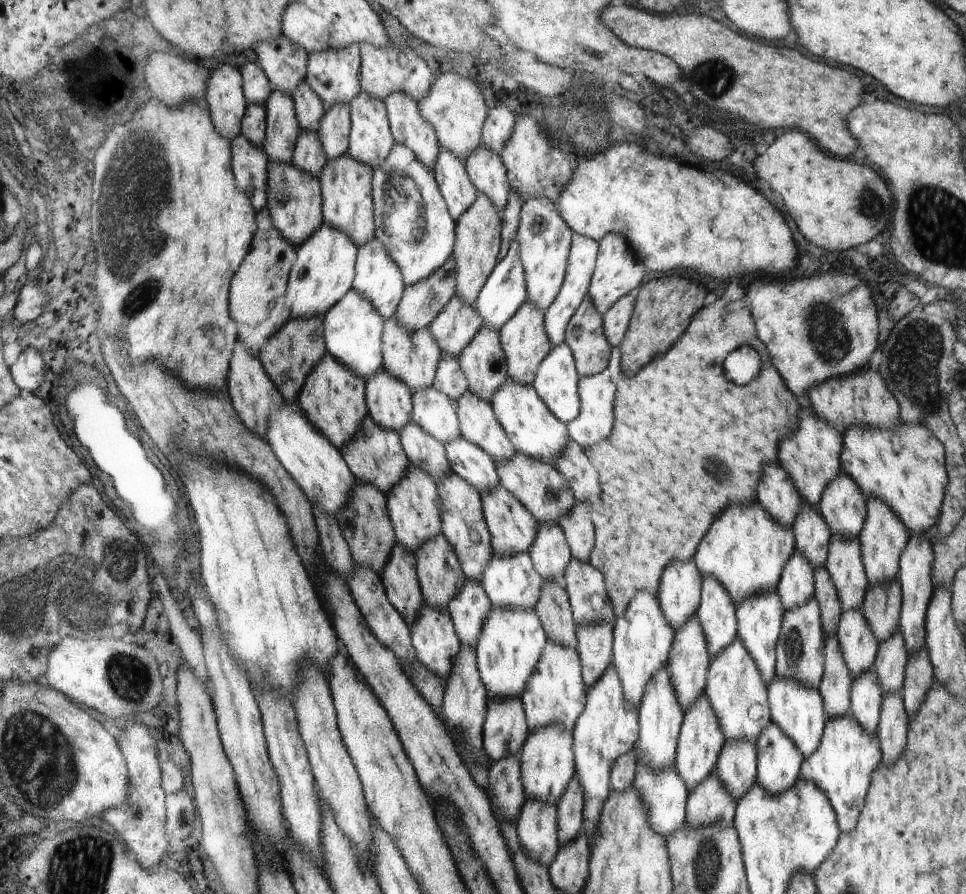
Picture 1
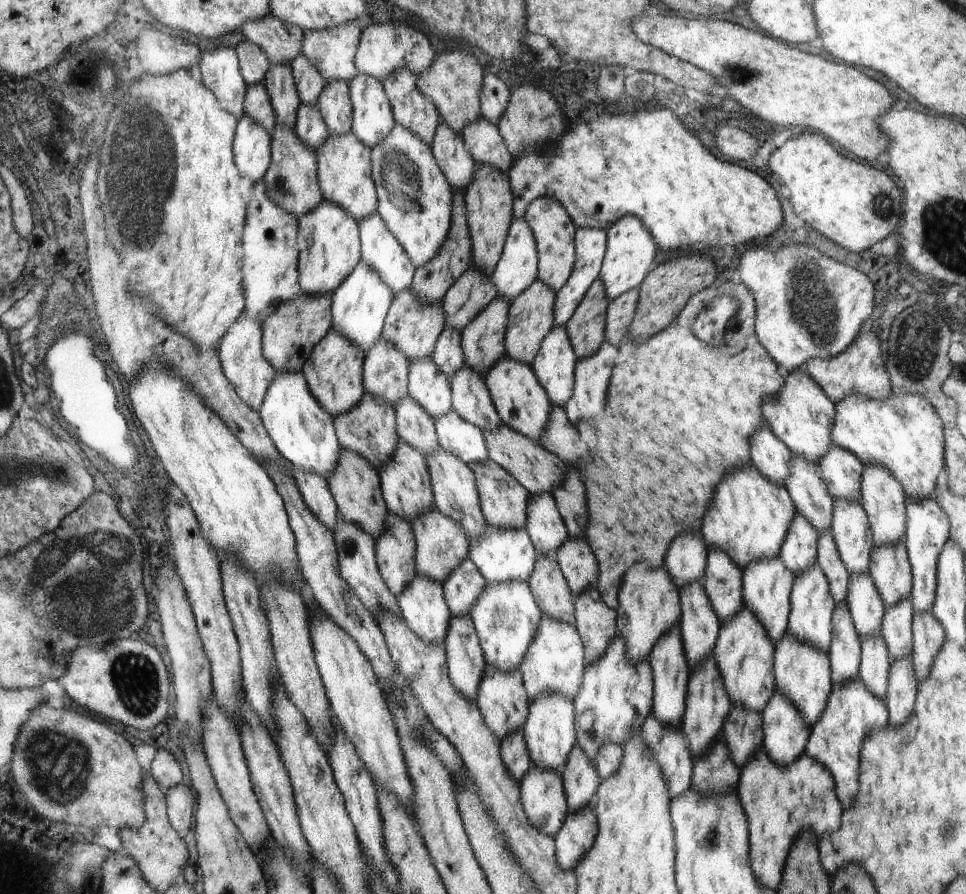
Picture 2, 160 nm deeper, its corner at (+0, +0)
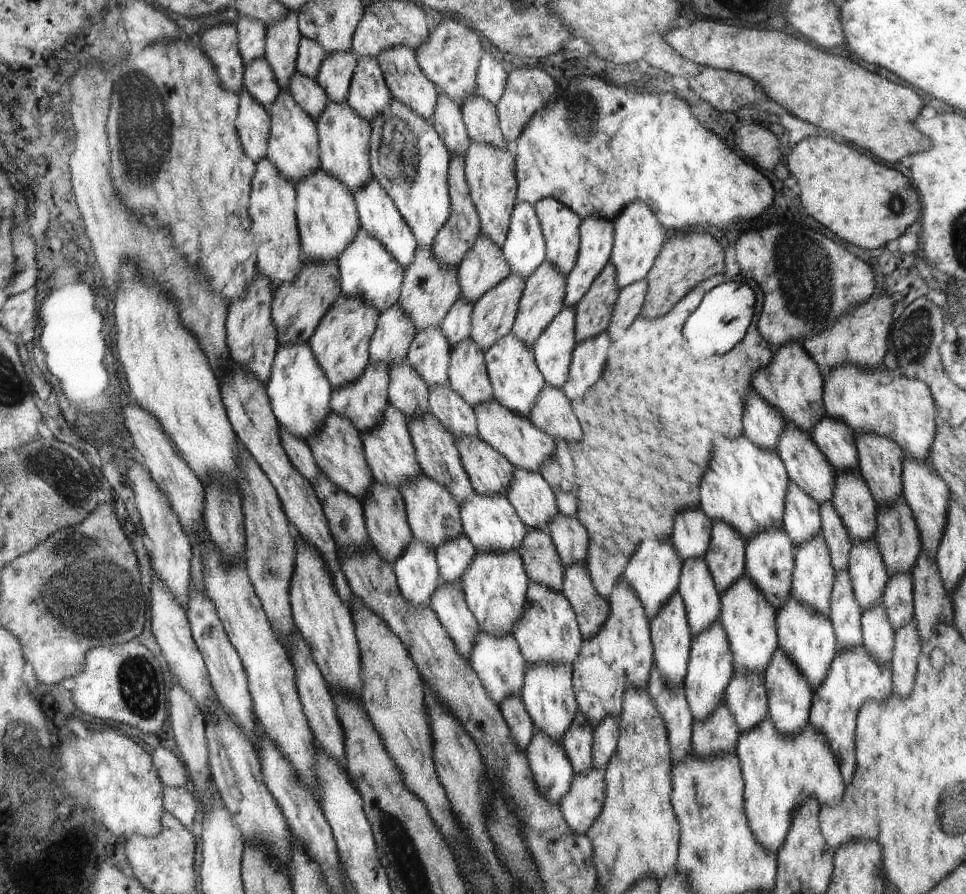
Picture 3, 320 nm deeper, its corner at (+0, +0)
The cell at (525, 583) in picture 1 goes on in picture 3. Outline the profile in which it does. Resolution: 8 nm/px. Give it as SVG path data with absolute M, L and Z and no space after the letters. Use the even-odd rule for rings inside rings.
M474 490L474 495L464 501L459 507L462 516L464 534L475 545L476 552L518 551L526 540L527 525L520 520L519 513L506 495L480 494Z

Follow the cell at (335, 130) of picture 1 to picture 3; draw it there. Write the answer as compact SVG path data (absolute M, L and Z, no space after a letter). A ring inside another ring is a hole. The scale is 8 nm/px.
M352 50L336 51L325 56L315 79L326 91L330 101L346 103L357 66L358 56Z

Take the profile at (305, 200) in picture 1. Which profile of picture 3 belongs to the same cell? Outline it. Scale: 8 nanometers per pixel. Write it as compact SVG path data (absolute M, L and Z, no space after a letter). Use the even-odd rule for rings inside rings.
M280 91L269 106L270 128L267 158L294 184L314 175L322 166L319 156L319 133L315 120L293 99L289 91Z

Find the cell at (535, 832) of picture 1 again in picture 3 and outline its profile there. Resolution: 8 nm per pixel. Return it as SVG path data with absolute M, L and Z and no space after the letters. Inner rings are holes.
M535 730L525 753L540 792L549 801L559 804L575 775L561 740L555 741L544 731Z

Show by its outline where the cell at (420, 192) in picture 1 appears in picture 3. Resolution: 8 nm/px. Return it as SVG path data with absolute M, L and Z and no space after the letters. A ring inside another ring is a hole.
M392 98L390 107L382 115L371 120L370 163L371 171L376 172L376 180L386 189L404 220L410 225L418 245L432 244L442 225L450 216L451 200L448 186L448 171L451 154L444 144L443 137L435 129L432 119L417 115L409 106Z

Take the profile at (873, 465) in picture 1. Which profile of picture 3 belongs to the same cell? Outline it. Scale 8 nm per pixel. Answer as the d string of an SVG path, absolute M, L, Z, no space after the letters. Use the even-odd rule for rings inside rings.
M885 365L869 369L844 366L823 378L826 416L847 424L858 436L880 435L892 439L903 450L904 458L912 457L919 463L929 462L929 452L937 430L937 418L931 390L924 381L905 377L899 371L892 371Z

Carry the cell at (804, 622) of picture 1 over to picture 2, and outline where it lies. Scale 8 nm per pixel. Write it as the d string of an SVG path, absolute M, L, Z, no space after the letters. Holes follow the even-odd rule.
M818 561L814 562L796 575L795 588L791 596L791 626L788 634L794 635L801 641L806 641L820 650L828 652L832 640L832 615L835 607L829 589L829 580L826 578Z

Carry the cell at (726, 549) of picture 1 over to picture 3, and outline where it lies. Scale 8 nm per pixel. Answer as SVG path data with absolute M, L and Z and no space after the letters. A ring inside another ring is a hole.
M742 434L738 438L720 438L716 444L716 460L712 460L712 472L704 476L704 511L713 522L722 519L730 523L746 540L755 538L772 527L782 527L784 503L789 483L786 465L776 448L762 448Z

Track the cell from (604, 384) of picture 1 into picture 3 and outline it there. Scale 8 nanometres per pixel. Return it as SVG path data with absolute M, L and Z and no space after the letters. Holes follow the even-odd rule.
M606 330L595 338L576 342L568 380L561 388L570 400L580 398L602 376L610 346L608 336Z

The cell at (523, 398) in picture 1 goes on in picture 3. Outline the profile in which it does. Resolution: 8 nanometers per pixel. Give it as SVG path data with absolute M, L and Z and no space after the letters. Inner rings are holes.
M510 332L484 353L494 400L529 418L532 405L535 403L542 387L547 384L547 380L536 364L531 347Z

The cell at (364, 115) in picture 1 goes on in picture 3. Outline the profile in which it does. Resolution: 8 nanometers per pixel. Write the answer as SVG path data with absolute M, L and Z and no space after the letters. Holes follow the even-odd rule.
M359 57L346 102L369 123L390 107L390 89L374 57Z

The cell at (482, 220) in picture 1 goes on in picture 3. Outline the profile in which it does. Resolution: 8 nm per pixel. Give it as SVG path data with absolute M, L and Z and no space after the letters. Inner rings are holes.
M471 141L464 157L469 193L475 204L479 220L482 222L482 232L500 248L507 240L508 222L511 222L511 216L515 210L514 202L518 200L514 154L510 150L510 144L512 142L507 142L506 147L500 148Z

